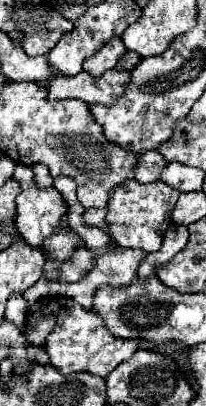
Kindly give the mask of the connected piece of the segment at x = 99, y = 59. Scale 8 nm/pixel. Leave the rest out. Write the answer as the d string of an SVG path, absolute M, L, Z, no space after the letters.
M113 37L113 41L109 41L109 45L103 45L93 57L89 57L89 61L85 61L85 71L91 77L101 77L101 73L115 67L117 59L123 53L125 53L125 45L123 45L121 37Z

